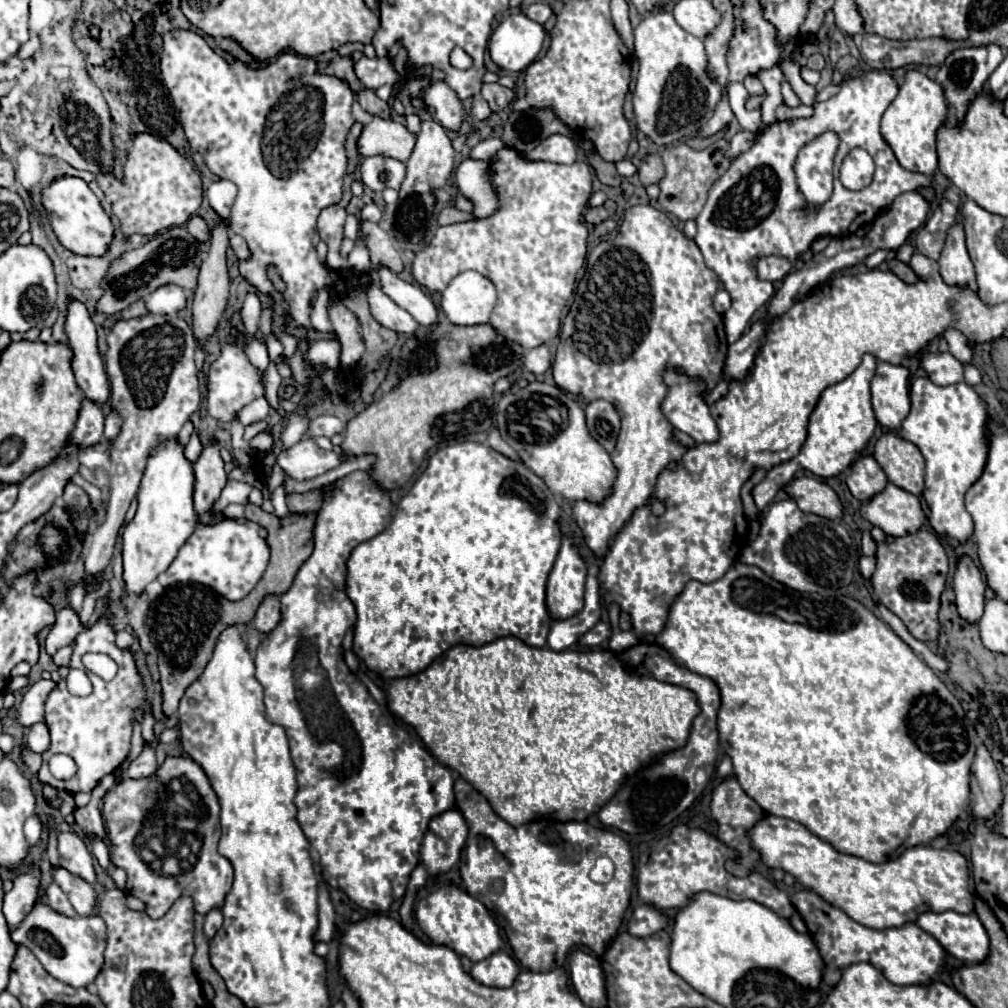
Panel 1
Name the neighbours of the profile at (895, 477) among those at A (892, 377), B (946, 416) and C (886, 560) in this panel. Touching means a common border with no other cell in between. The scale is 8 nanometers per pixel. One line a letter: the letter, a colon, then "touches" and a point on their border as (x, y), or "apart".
A: touches (891, 429)
B: touches (919, 452)
C: apart

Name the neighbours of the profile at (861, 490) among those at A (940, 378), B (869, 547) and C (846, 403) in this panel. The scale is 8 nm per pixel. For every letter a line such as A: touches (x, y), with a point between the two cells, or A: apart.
A: apart
B: apart
C: touches (854, 460)

